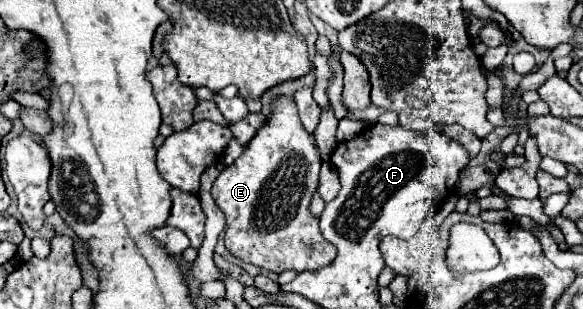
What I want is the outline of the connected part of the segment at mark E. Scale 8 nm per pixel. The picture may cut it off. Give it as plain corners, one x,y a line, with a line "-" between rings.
277,96
271,102
271,114
265,124
257,130
257,134
245,146
245,152
225,168
219,178
213,182
211,196
217,206
223,210
227,220
225,230
225,246
231,254
261,266
265,270
281,274
283,270
319,270
335,260
335,244
323,240
319,230
319,220
309,214
309,202
317,190
317,178
321,168
321,154
315,144
315,136
309,134
301,120
297,104
291,96

